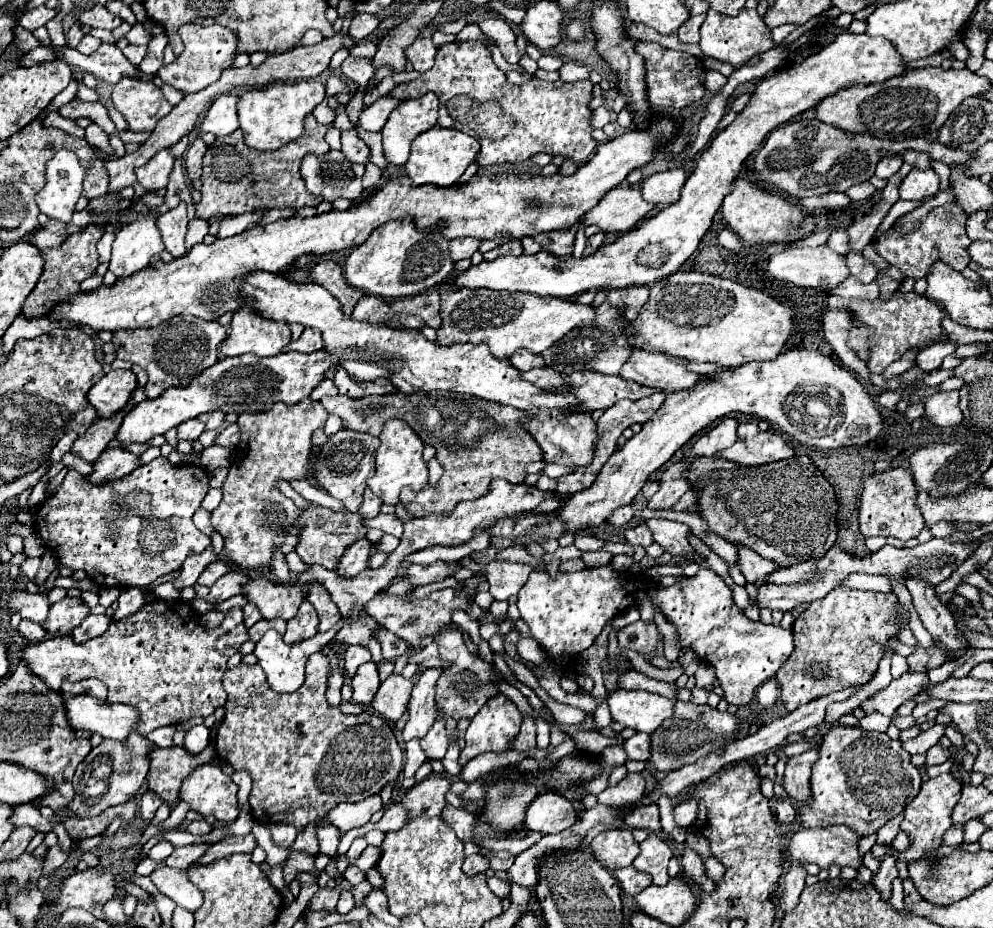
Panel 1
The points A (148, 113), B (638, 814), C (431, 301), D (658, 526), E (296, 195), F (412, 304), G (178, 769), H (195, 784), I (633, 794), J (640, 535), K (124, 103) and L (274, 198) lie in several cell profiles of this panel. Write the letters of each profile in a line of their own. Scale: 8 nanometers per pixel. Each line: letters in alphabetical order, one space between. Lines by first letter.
A K
B
C F
D
E L
G
H
I
J

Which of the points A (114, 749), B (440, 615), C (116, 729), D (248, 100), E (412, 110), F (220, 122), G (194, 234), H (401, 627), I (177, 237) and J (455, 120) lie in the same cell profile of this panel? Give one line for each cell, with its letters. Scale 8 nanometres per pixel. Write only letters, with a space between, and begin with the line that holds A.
A
B H
C
D
E
F
G
I
J

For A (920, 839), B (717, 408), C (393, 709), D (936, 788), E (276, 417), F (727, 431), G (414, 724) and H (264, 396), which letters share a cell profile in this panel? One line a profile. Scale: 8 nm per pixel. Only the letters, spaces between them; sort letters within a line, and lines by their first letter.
A D
B
C
E
F
G
H

